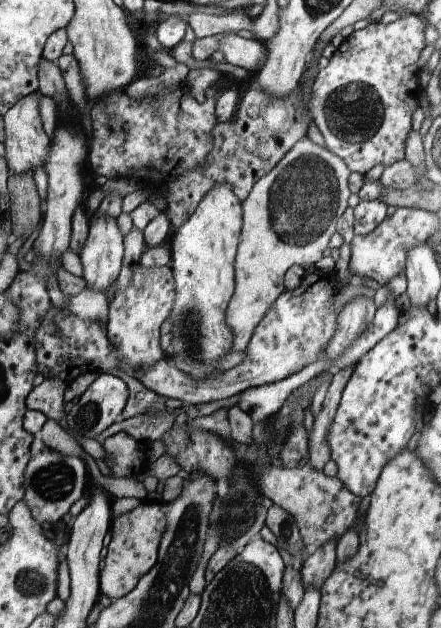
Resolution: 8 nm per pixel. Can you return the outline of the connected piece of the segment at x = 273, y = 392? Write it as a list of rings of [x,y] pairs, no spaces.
[[[323,357],[317,359],[315,363],[303,367],[296,375],[283,379],[283,381],[247,389],[239,395],[236,407],[245,411],[253,423],[265,423],[265,421],[276,417],[279,409],[285,405],[285,401],[289,399],[291,393],[294,393],[300,386],[308,383],[329,366]]]

